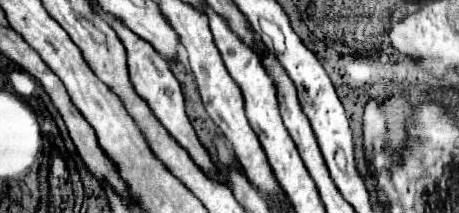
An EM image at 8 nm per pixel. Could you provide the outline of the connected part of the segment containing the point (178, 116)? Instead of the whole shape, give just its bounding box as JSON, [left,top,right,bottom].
[110,18,230,186]

